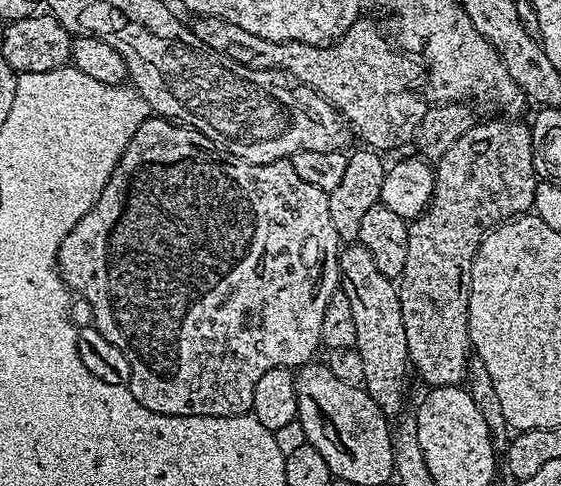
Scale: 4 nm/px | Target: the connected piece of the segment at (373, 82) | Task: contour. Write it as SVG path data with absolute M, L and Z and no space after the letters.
M196 17L190 28L197 40L242 66L249 66L252 70L286 70L300 82L312 86L339 111L343 121L363 141L360 143L364 147L384 152L395 150L406 142L408 145L414 139L429 102L422 93L419 95L407 87L407 78L399 71L400 55L396 47L386 33L383 35L379 31L378 24L367 17L359 17L341 37L325 46L265 40L220 18Z

